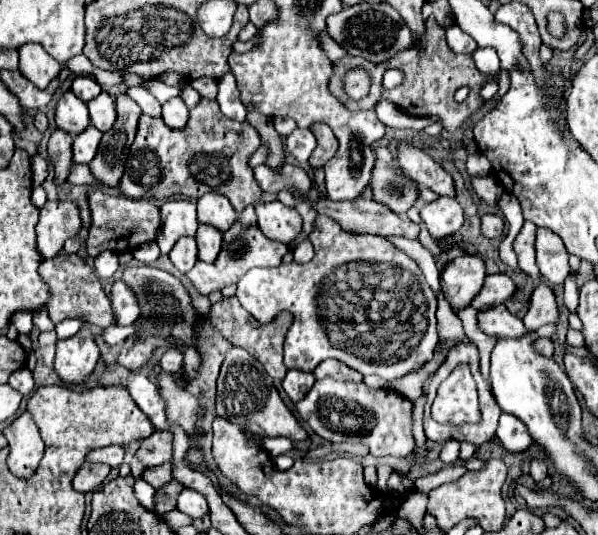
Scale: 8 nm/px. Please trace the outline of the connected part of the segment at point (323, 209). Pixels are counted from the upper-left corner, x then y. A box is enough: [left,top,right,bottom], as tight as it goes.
[293,191,419,239]

